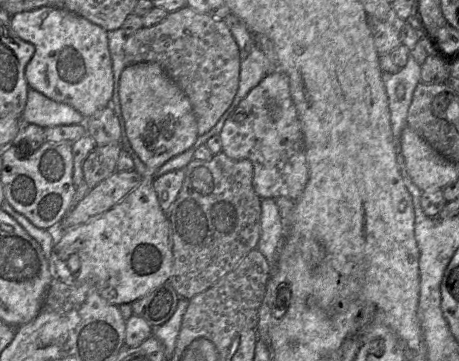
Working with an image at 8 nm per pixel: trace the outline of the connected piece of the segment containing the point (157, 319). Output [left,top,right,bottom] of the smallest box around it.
[131,282,179,327]

